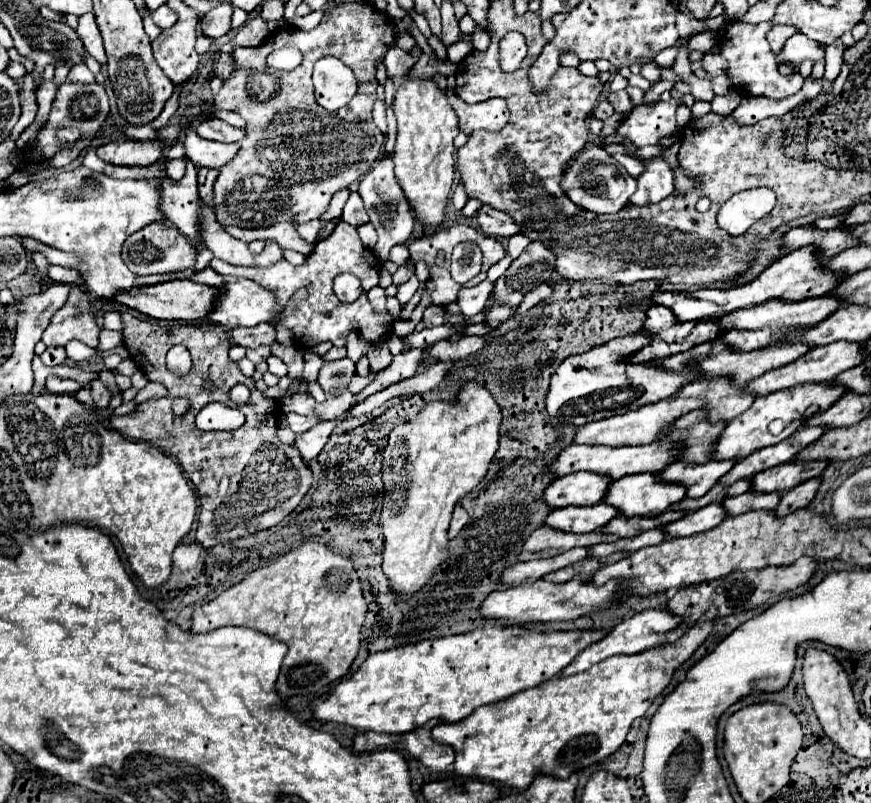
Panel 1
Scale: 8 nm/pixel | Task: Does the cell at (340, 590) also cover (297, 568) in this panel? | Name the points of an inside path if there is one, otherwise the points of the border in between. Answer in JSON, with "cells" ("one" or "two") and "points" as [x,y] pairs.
{"cells":"one","points":[[316,581]]}

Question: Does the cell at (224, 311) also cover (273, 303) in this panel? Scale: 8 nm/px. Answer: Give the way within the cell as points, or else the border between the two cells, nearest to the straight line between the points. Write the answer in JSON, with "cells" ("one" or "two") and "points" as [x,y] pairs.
{"cells":"one","points":[[249,310]]}

